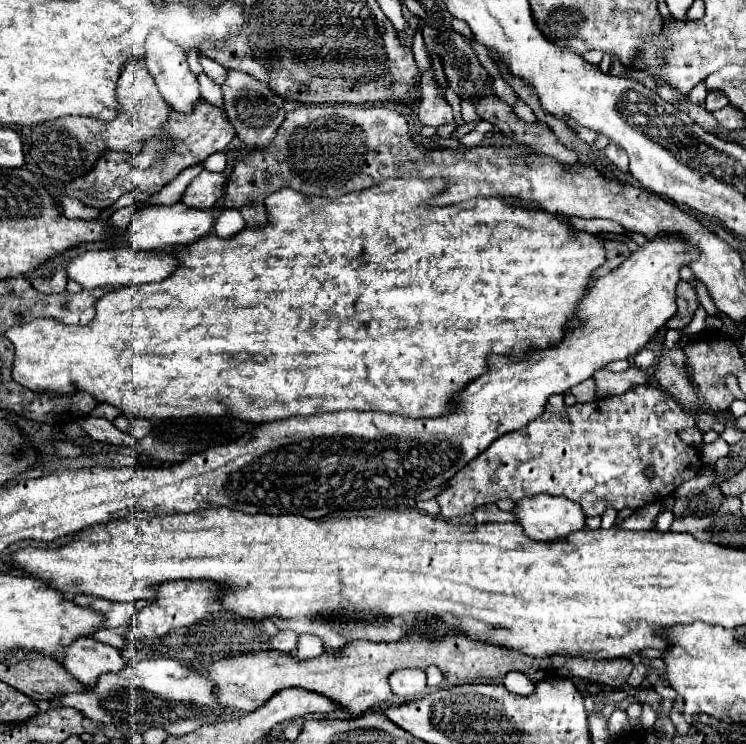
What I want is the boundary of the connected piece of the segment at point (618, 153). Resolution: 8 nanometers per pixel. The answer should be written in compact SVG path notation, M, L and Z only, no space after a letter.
M608 144L604 148L604 154L610 160L610 164L614 164L618 170L622 170L622 172L628 170L628 156L626 156L626 152L622 148L618 148L616 144Z

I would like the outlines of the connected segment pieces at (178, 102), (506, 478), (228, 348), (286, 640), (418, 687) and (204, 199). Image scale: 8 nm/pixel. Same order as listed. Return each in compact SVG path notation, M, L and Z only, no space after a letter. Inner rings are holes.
M150 34L150 38L146 40L146 58L144 60L148 64L150 74L156 80L156 86L158 86L162 98L170 104L170 108L178 114L190 116L194 112L194 104L200 100L200 84L188 68L186 54L182 54L182 50L178 50L178 46L172 46L172 42L164 40L160 34Z
M636 386L622 396L600 398L574 406L564 406L562 396L558 394L548 400L546 412L530 422L530 432L518 430L514 434L506 434L506 438L492 442L478 458L474 458L474 462L470 462L470 466L464 466L452 478L452 484L442 494L438 494L436 500L444 518L470 514L478 506L494 504L498 500L510 498L518 502L526 496L536 496L542 492L552 496L566 496L578 502L586 516L602 516L608 506L616 510L622 510L626 506L642 508L670 496L682 482L694 478L704 468L698 450L682 442L678 436L684 425L691 423L696 423L694 416L684 412L684 408L658 386ZM646 466L654 466L654 478L646 478Z
M398 178L398 180L386 180L374 188L366 188L360 192L350 192L344 194L340 198L318 198L318 196L306 196L302 192L296 192L292 188L282 188L274 194L270 194L266 198L266 208L268 208L268 224L262 228L244 228L240 234L236 234L234 238L218 238L216 234L210 234L206 238L200 238L198 242L174 250L174 254L182 254L182 270L178 270L178 274L172 274L170 278L166 278L166 282L158 282L158 284L142 284L142 286L124 286L122 290L114 290L106 296L102 296L96 302L96 316L90 324L86 326L66 326L60 324L52 318L38 318L32 320L28 324L20 324L14 326L6 332L6 336L10 338L10 342L16 348L16 358L14 358L14 370L12 376L18 384L34 390L34 392L58 392L58 394L74 394L74 392L90 392L94 394L100 402L106 404L114 404L122 410L124 416L128 418L148 418L148 420L164 420L164 418L186 418L186 416L236 416L240 420L248 420L254 424L262 424L262 422L272 422L272 420L282 420L282 418L292 418L292 416L310 416L310 414L322 414L322 412L336 412L336 410L380 410L380 412L388 412L388 414L402 414L402 416L412 416L412 418L438 418L442 414L448 414L454 404L456 394L460 394L474 378L482 376L488 370L488 356L498 354L498 356L508 356L514 362L520 362L528 356L528 352L534 350L544 350L544 348L554 348L558 342L562 342L564 332L568 328L568 324L574 320L574 308L576 304L586 296L586 292L590 290L592 284L592 276L594 270L600 268L606 262L606 250L604 250L604 238L600 234L588 234L588 232L580 232L576 228L572 228L568 218L560 218L554 214L546 214L542 210L530 210L530 208L522 208L522 206L512 206L500 198L474 198L474 200L466 200L460 204L452 204L452 206L430 206L428 200L442 194L446 190L446 178Z
M282 630L282 632L278 632L278 634L272 638L270 648L272 648L272 650L296 650L296 644L298 644L296 632L292 632L292 630Z
M406 668L406 670L394 670L388 678L390 688L394 694L410 700L410 698L420 698L426 694L428 684L426 684L426 674L424 670L418 668Z
M204 170L188 184L180 202L190 208L210 210L224 196L224 184L226 184L226 174L216 174L216 172Z

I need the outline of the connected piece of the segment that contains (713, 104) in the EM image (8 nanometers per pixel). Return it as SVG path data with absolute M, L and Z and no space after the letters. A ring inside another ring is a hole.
M708 92L708 98L706 98L706 102L704 102L704 106L706 106L710 112L720 110L720 108L724 108L726 104L728 104L728 98L726 98L722 92Z

